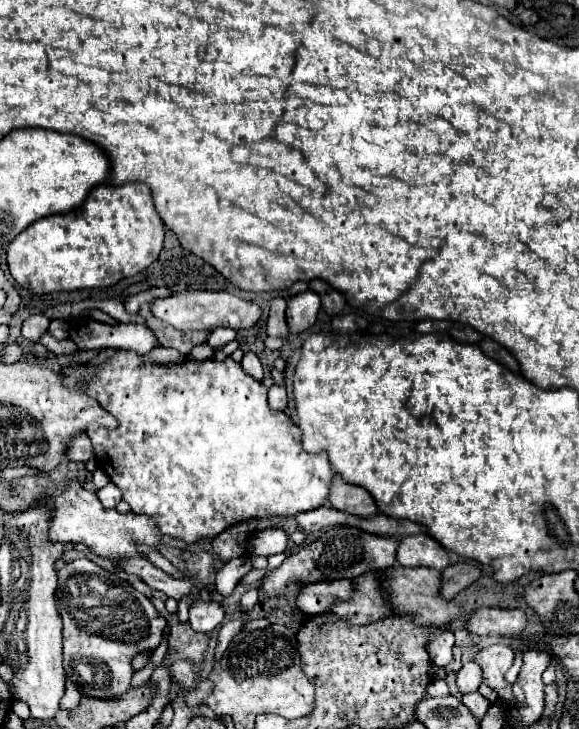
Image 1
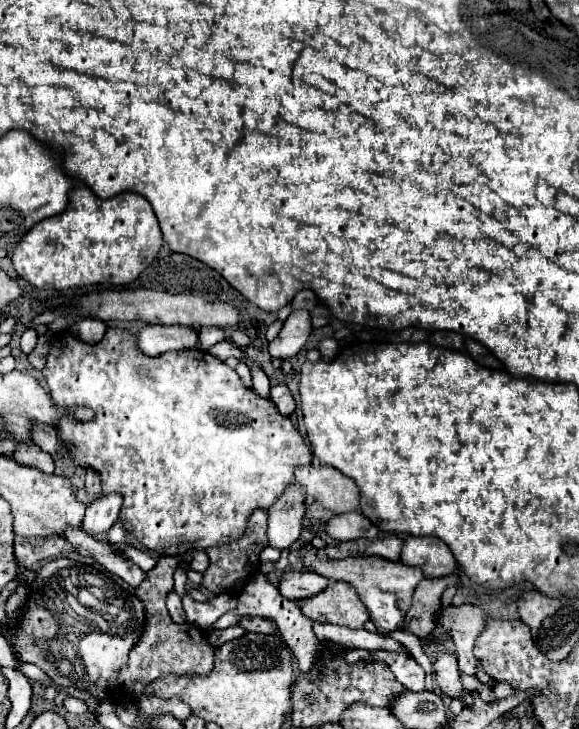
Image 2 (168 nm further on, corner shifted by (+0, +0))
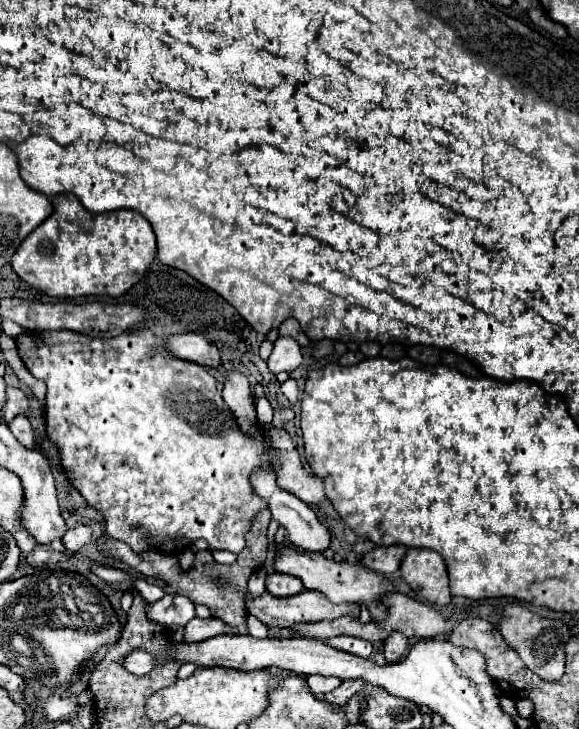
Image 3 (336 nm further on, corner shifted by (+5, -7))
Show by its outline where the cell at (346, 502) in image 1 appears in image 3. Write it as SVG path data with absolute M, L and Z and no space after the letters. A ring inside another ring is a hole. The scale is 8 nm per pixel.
M267 427L267 435L273 439L273 447L277 447L281 455L281 471L277 473L277 485L285 491L291 491L307 505L323 505L327 501L323 479L307 473L301 467L299 453L291 443L287 431Z

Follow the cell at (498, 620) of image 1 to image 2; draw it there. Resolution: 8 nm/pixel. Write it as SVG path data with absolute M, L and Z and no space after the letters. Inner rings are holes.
M442 606L436 624L442 626L456 642L458 666L464 674L476 674L476 658L472 654L476 638L484 632L486 612L478 606Z

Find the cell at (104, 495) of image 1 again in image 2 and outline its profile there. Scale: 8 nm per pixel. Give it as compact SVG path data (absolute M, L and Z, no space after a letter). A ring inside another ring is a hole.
M108 494L108 496L100 496L98 500L94 500L84 514L84 520L80 524L80 528L88 534L104 534L110 530L110 526L116 522L118 512L122 508L122 496L118 494Z

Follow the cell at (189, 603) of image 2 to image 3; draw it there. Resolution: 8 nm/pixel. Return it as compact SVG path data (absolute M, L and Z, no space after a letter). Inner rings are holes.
M173 593L173 595L165 595L157 603L149 603L147 615L149 615L149 619L171 629L175 625L181 625L181 627L187 625L195 617L195 609L187 597Z

